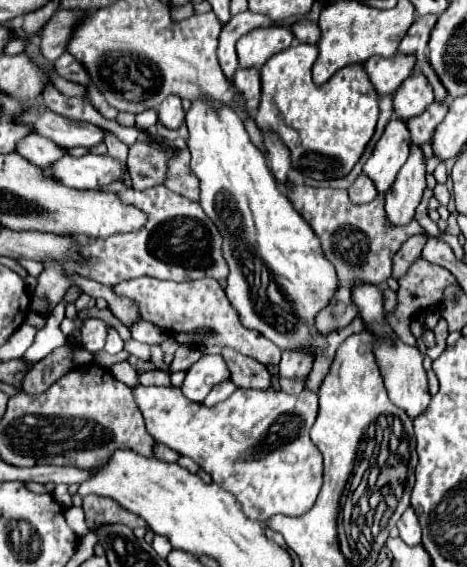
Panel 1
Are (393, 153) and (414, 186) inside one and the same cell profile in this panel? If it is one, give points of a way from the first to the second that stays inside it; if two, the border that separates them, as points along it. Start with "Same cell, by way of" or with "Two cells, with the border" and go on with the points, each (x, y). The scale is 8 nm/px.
Two cells, with the border (383, 195), (392, 187), (392, 184), (394, 184), (396, 176), (400, 171), (400, 168), (404, 166), (406, 160), (408, 159), (409, 151), (412, 146)

